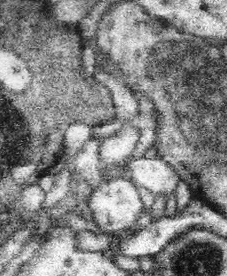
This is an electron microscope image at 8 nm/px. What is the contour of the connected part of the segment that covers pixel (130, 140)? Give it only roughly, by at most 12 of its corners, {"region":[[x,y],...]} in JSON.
{"region":[[127,122],[110,138],[100,138],[101,160],[109,170],[126,162],[141,129]]}

